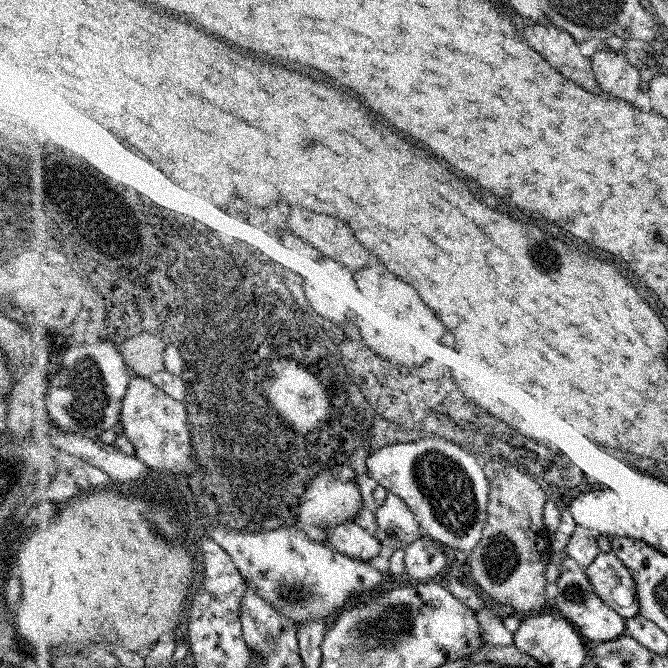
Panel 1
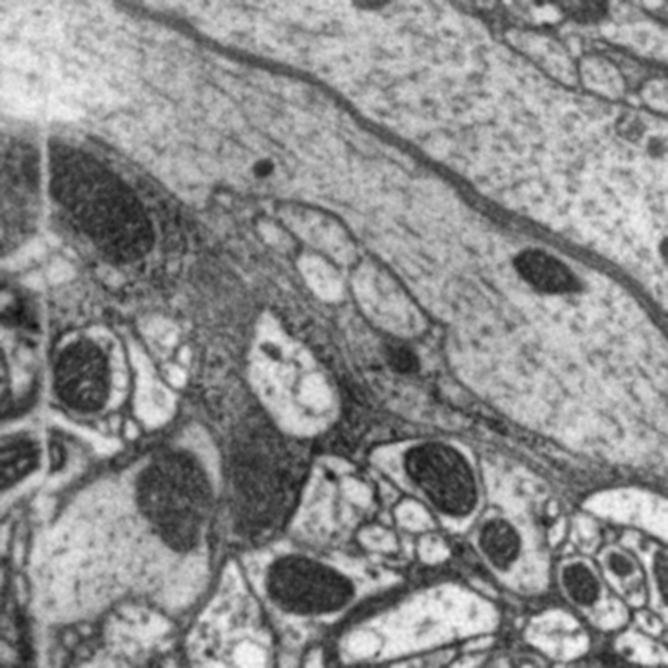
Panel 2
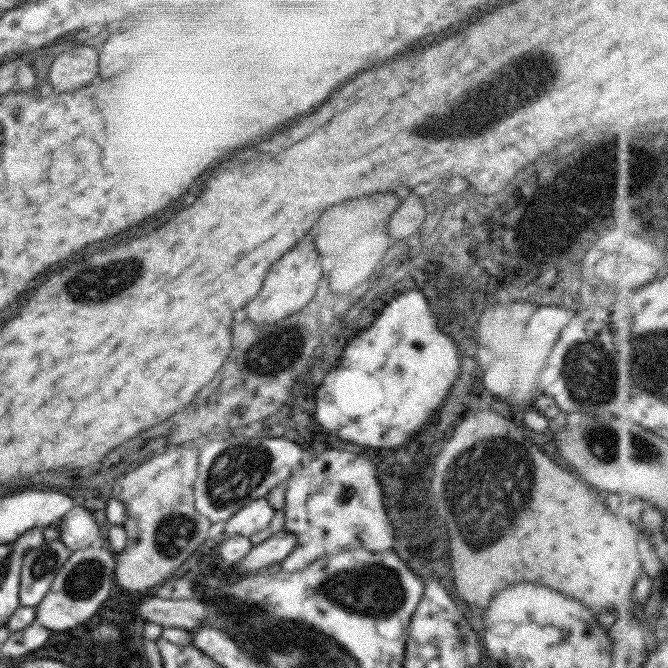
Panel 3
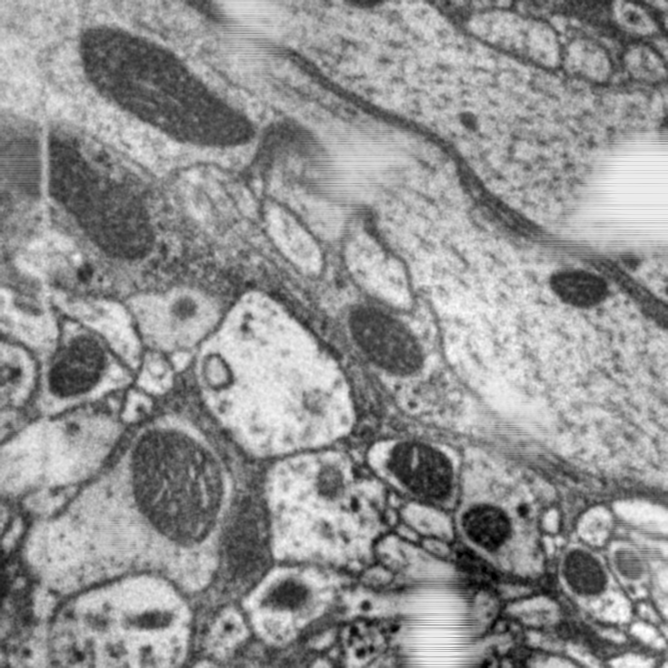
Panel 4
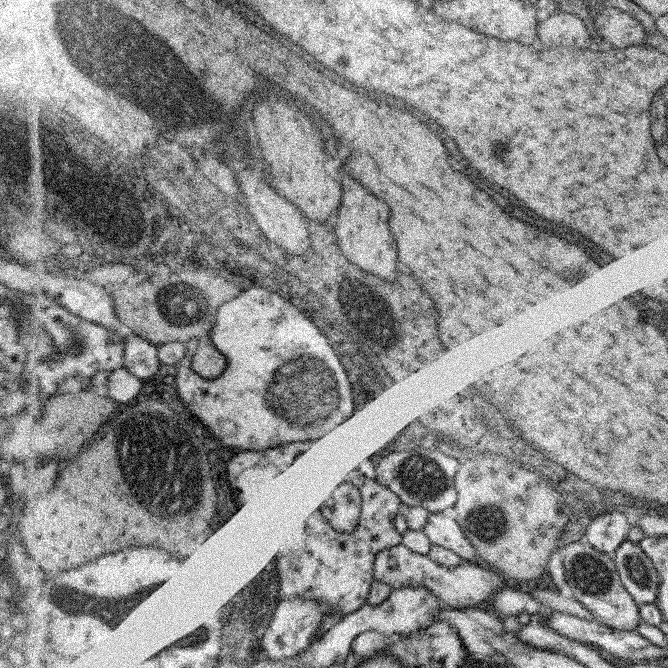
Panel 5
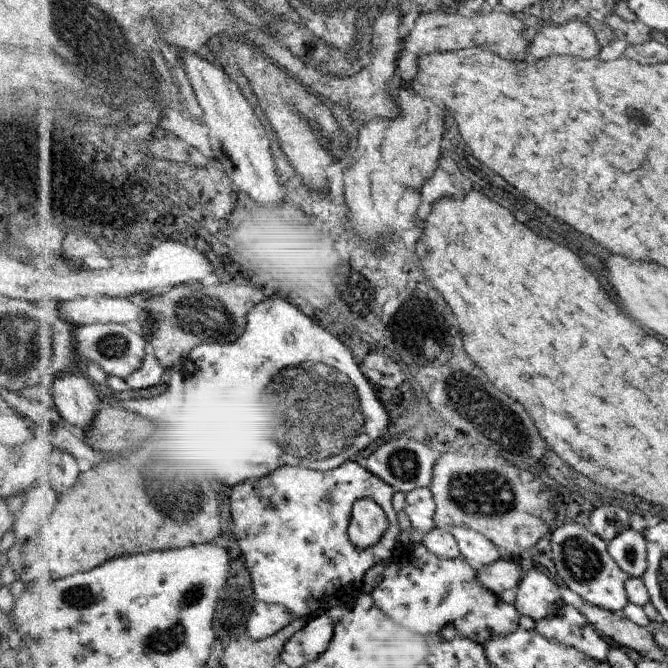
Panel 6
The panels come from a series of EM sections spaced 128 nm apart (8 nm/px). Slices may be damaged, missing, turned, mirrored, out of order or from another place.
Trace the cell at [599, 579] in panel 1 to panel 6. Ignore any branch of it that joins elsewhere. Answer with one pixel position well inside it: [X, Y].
[630, 549]

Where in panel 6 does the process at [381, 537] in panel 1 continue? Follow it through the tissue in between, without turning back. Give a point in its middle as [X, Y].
[473, 546]

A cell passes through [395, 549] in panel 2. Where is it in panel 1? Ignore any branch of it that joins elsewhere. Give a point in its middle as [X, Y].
[349, 539]

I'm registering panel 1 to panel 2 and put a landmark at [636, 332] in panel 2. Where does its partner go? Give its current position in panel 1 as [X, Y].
[641, 324]

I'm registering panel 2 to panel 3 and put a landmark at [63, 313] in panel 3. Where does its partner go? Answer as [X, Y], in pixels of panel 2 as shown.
[604, 313]

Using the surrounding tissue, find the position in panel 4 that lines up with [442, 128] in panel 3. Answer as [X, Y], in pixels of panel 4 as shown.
[225, 128]

